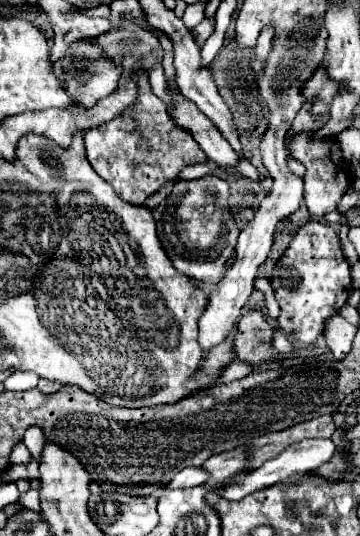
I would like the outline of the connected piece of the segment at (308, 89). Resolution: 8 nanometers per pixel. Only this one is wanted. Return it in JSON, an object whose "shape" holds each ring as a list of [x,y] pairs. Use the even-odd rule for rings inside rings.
{"shape":[[[320,67],[312,79],[304,85],[302,89],[302,95],[304,99],[314,99],[314,107],[312,107],[312,113],[314,115],[324,115],[330,111],[330,103],[332,103],[332,97],[340,91],[340,83],[332,81],[328,75],[326,75],[326,69]]]}

